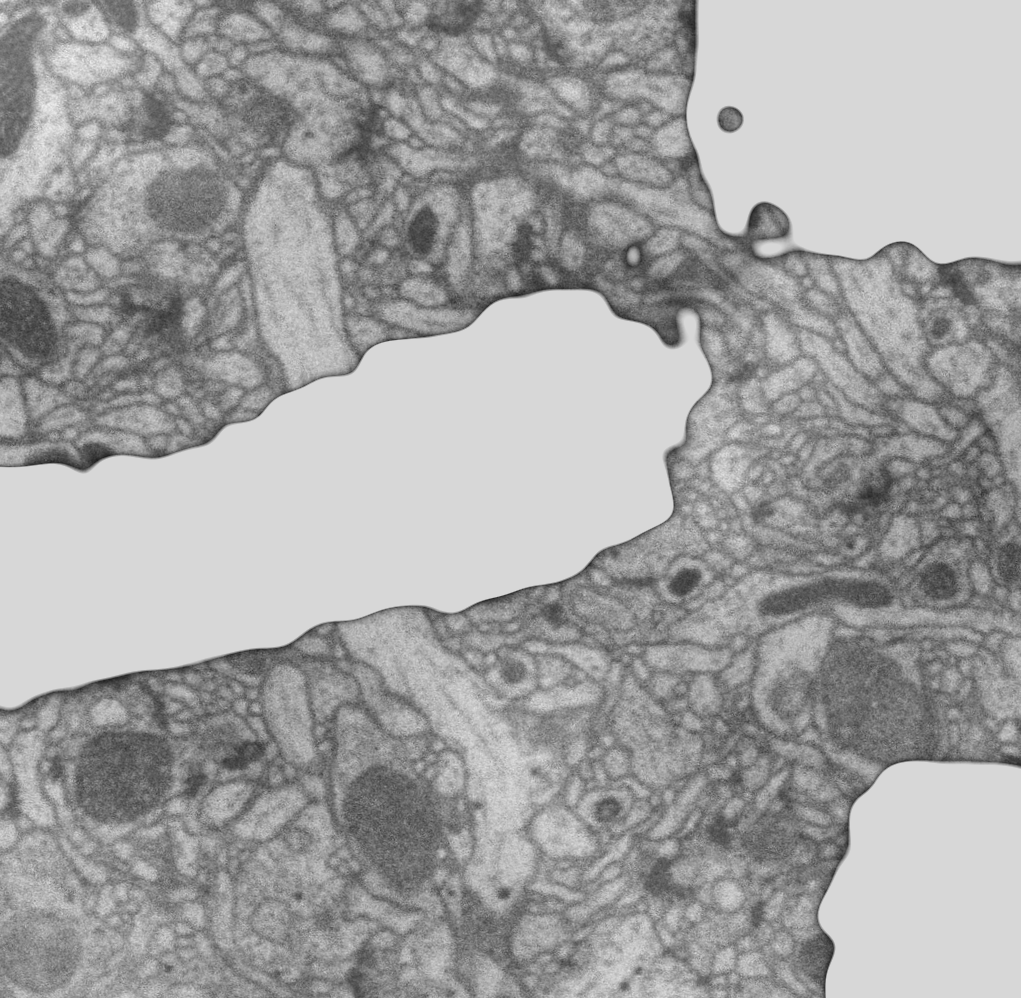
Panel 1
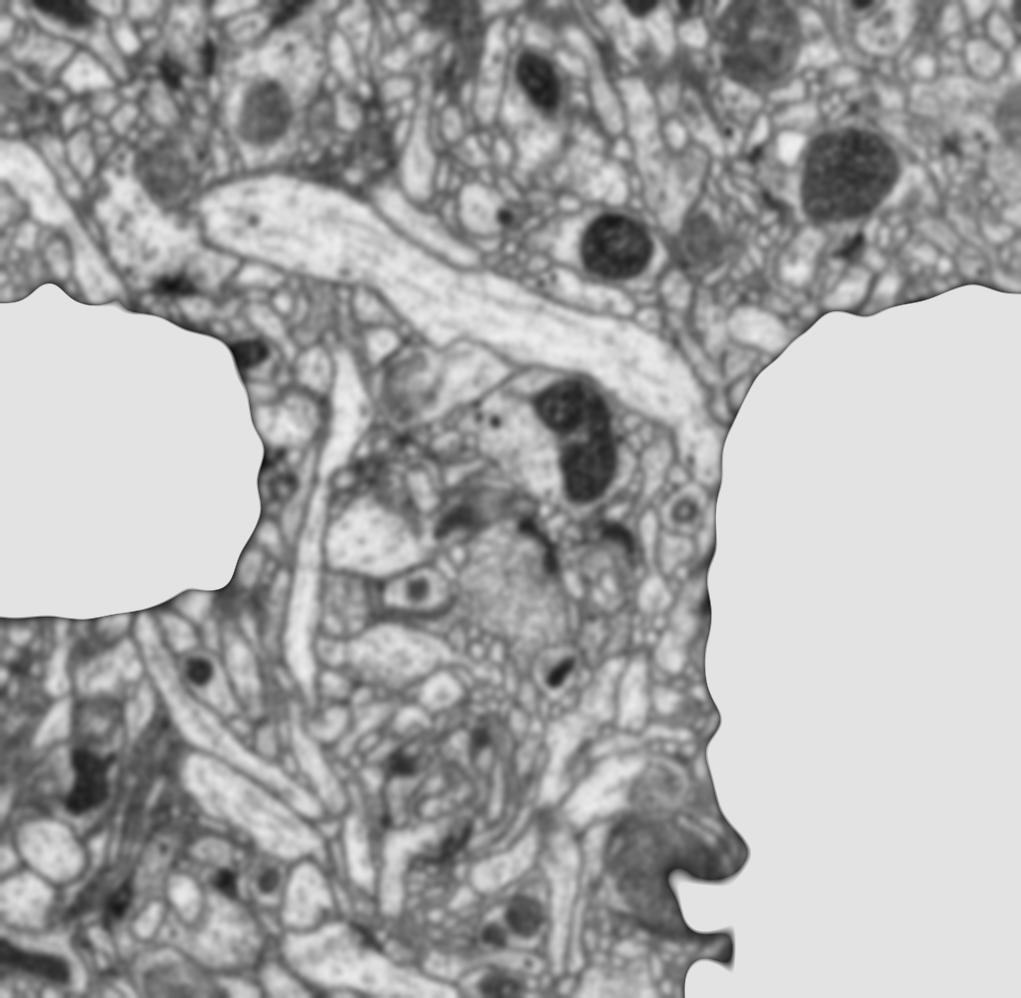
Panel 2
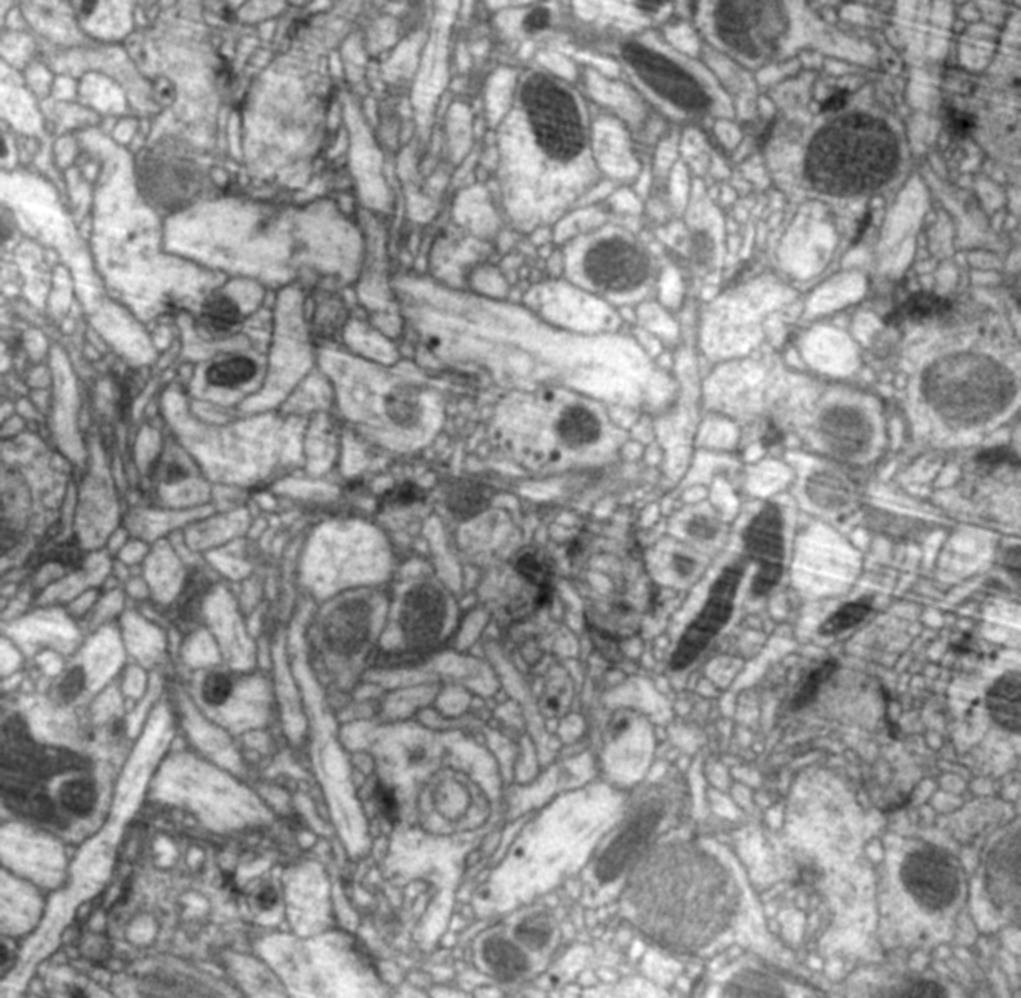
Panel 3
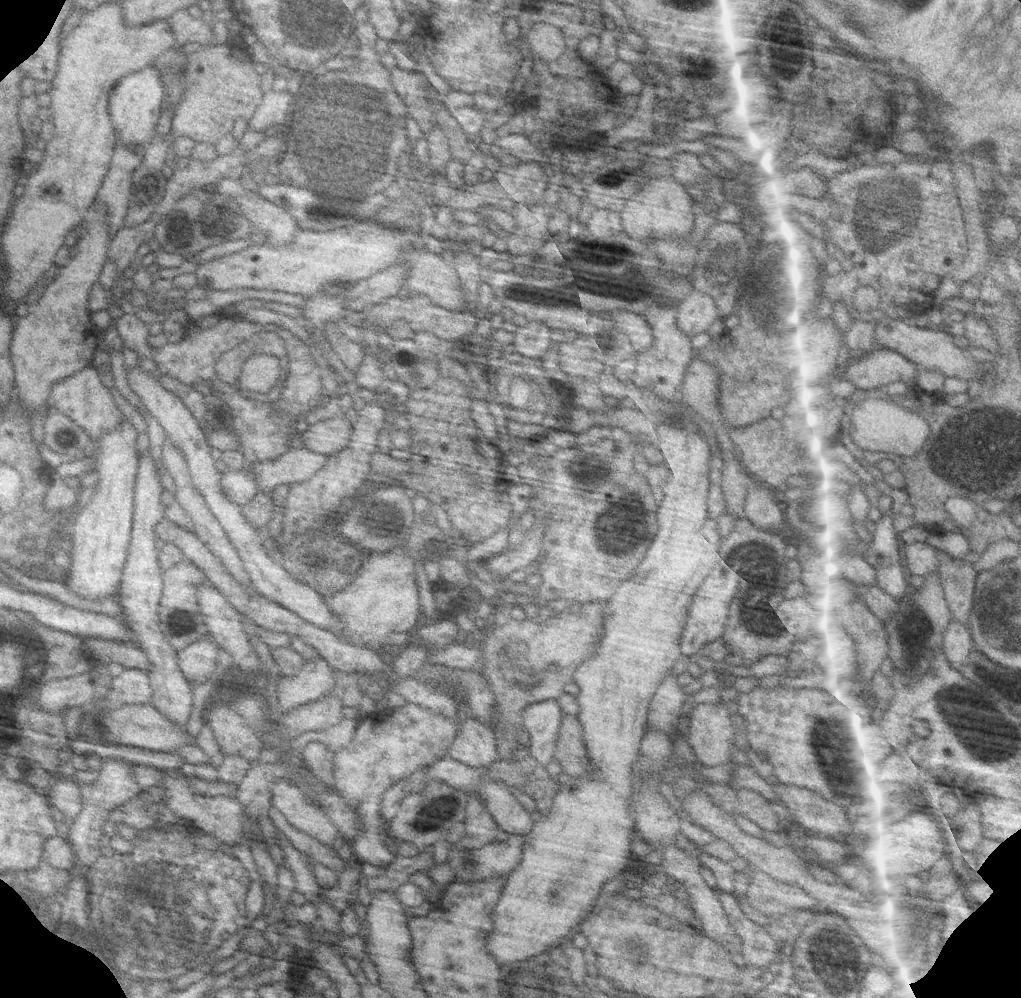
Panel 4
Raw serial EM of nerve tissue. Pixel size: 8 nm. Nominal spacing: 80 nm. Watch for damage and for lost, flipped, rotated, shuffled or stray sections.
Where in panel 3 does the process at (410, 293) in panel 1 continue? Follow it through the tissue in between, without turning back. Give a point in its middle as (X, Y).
(313, 392)

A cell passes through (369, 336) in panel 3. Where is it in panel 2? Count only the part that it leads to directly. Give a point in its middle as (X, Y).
(380, 341)

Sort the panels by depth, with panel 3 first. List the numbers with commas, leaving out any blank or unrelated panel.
3, 4, 2, 1

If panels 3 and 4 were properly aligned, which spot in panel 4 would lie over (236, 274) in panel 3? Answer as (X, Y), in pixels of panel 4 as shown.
(506, 880)

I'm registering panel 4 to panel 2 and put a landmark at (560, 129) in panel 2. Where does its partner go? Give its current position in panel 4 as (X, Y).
(821, 724)

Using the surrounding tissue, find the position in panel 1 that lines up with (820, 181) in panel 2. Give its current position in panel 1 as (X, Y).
(132, 752)

